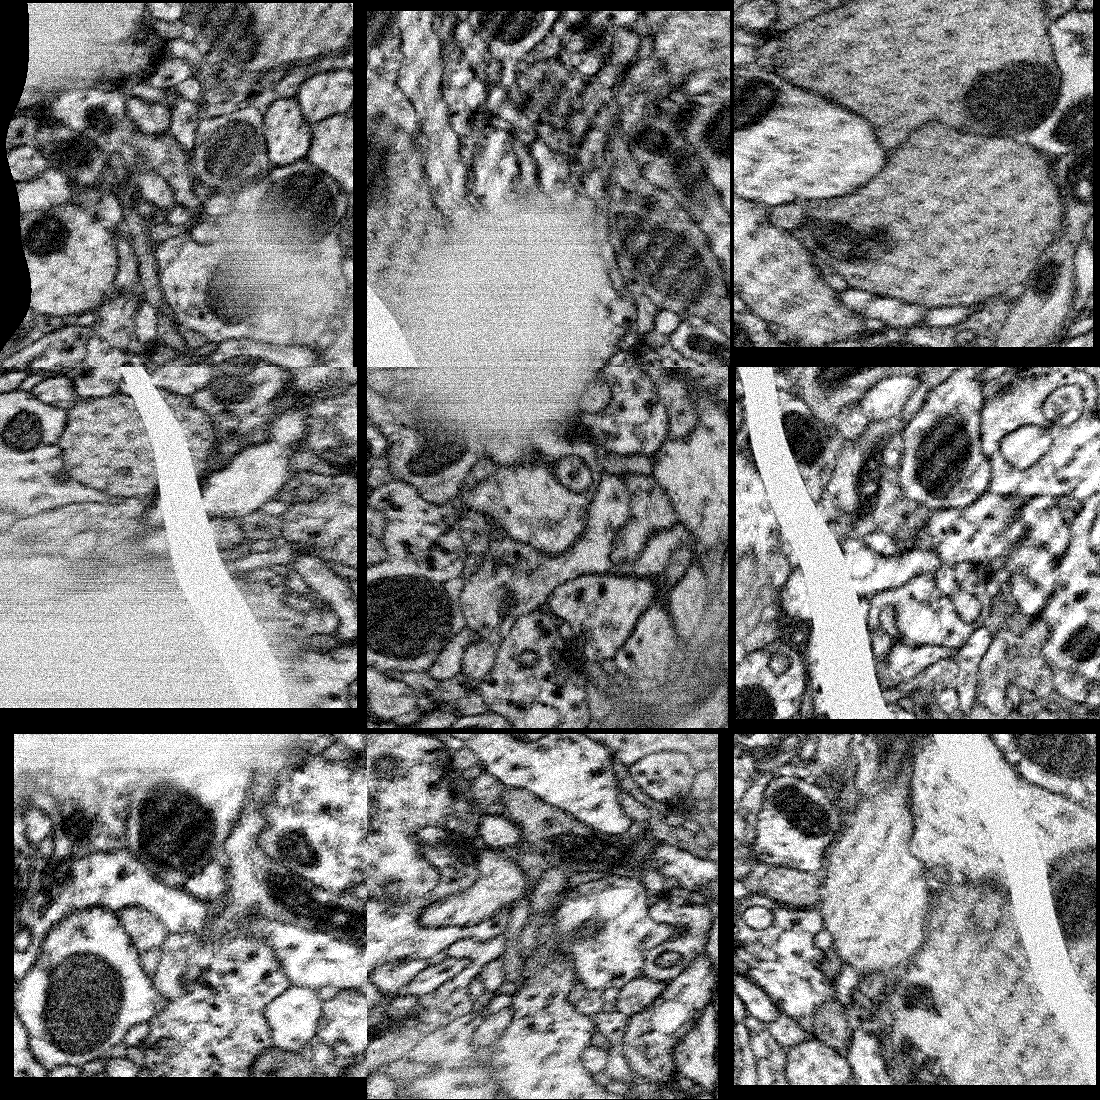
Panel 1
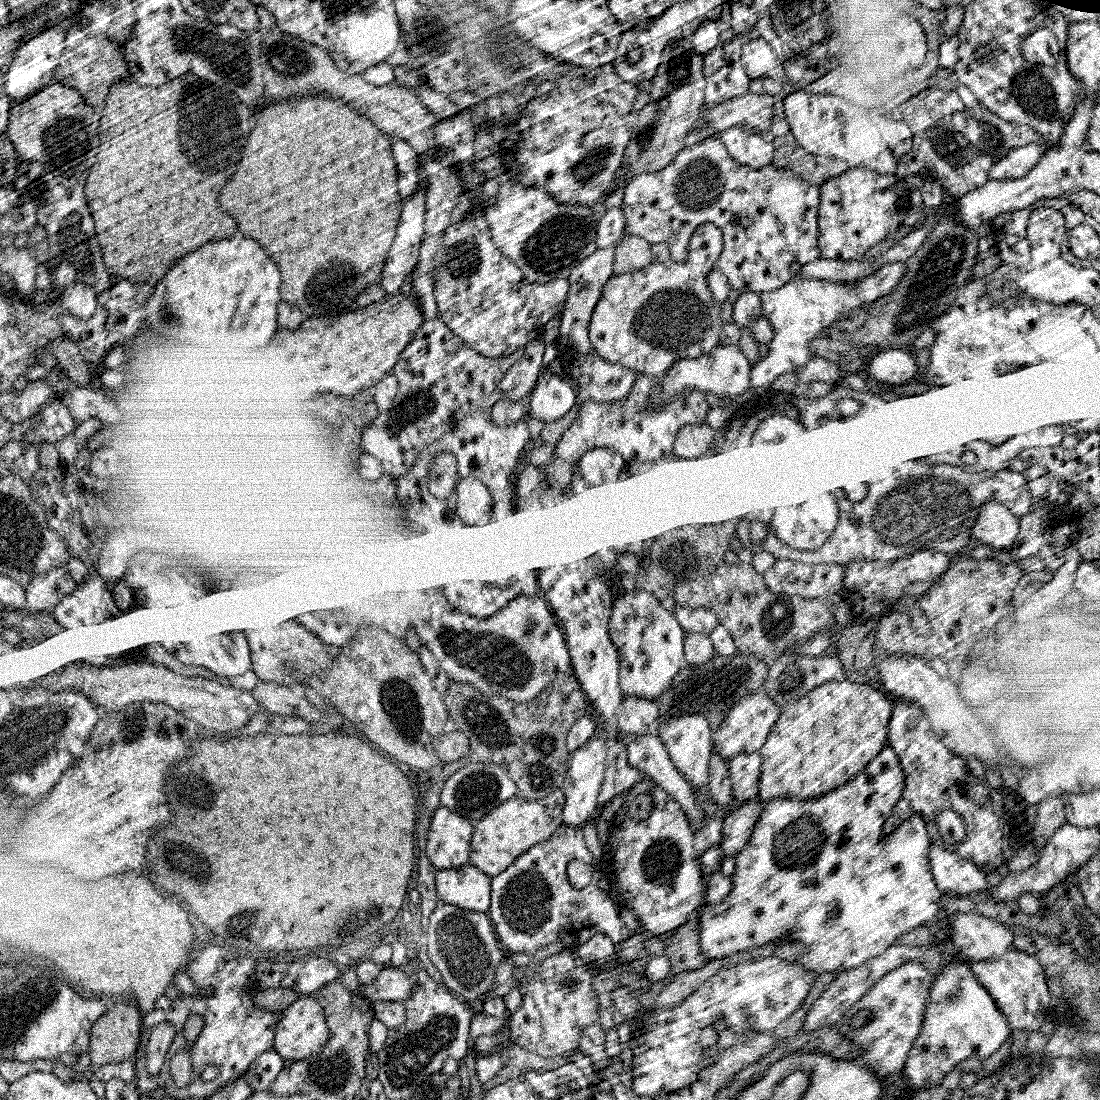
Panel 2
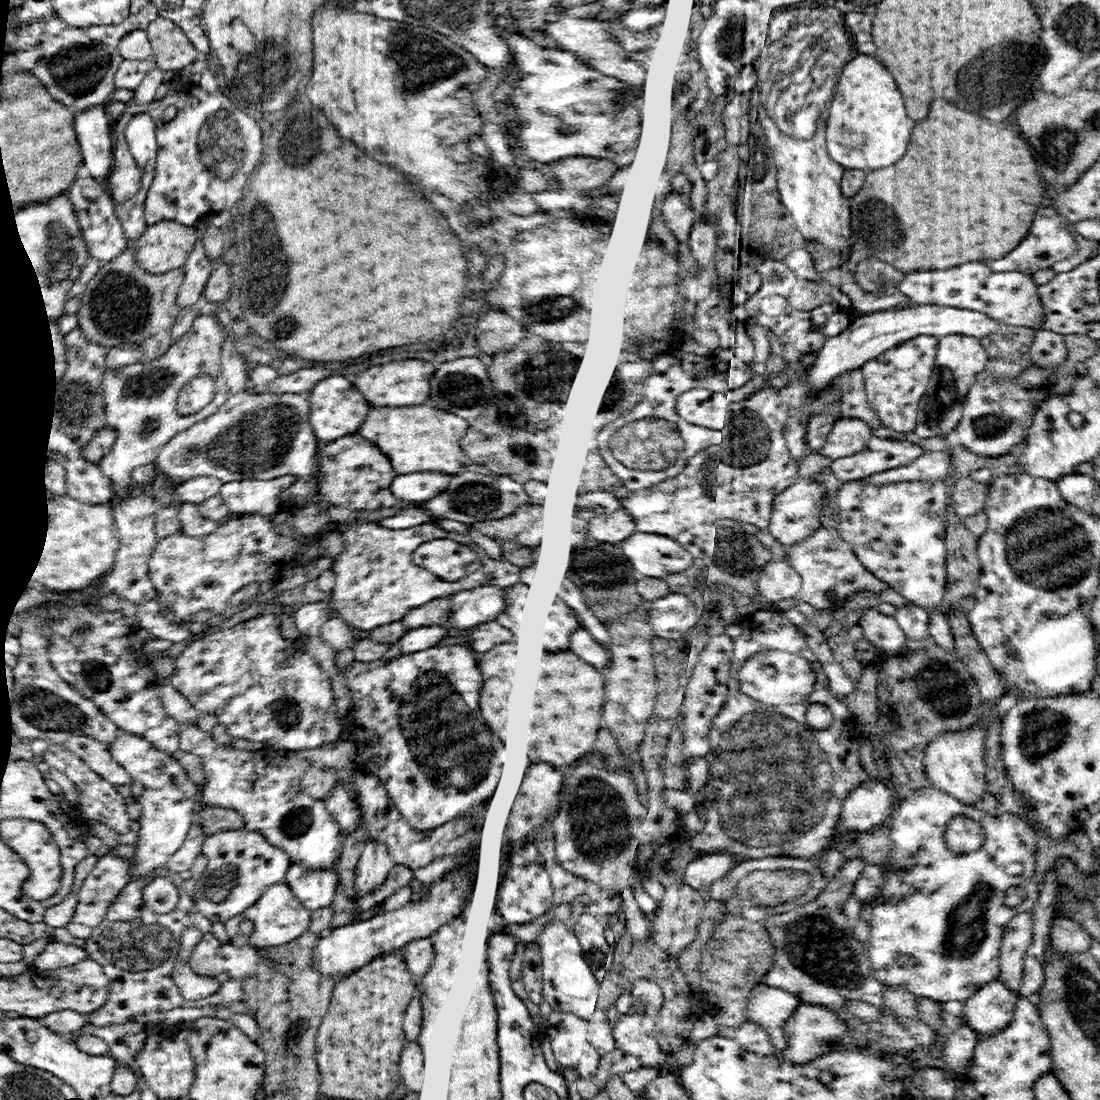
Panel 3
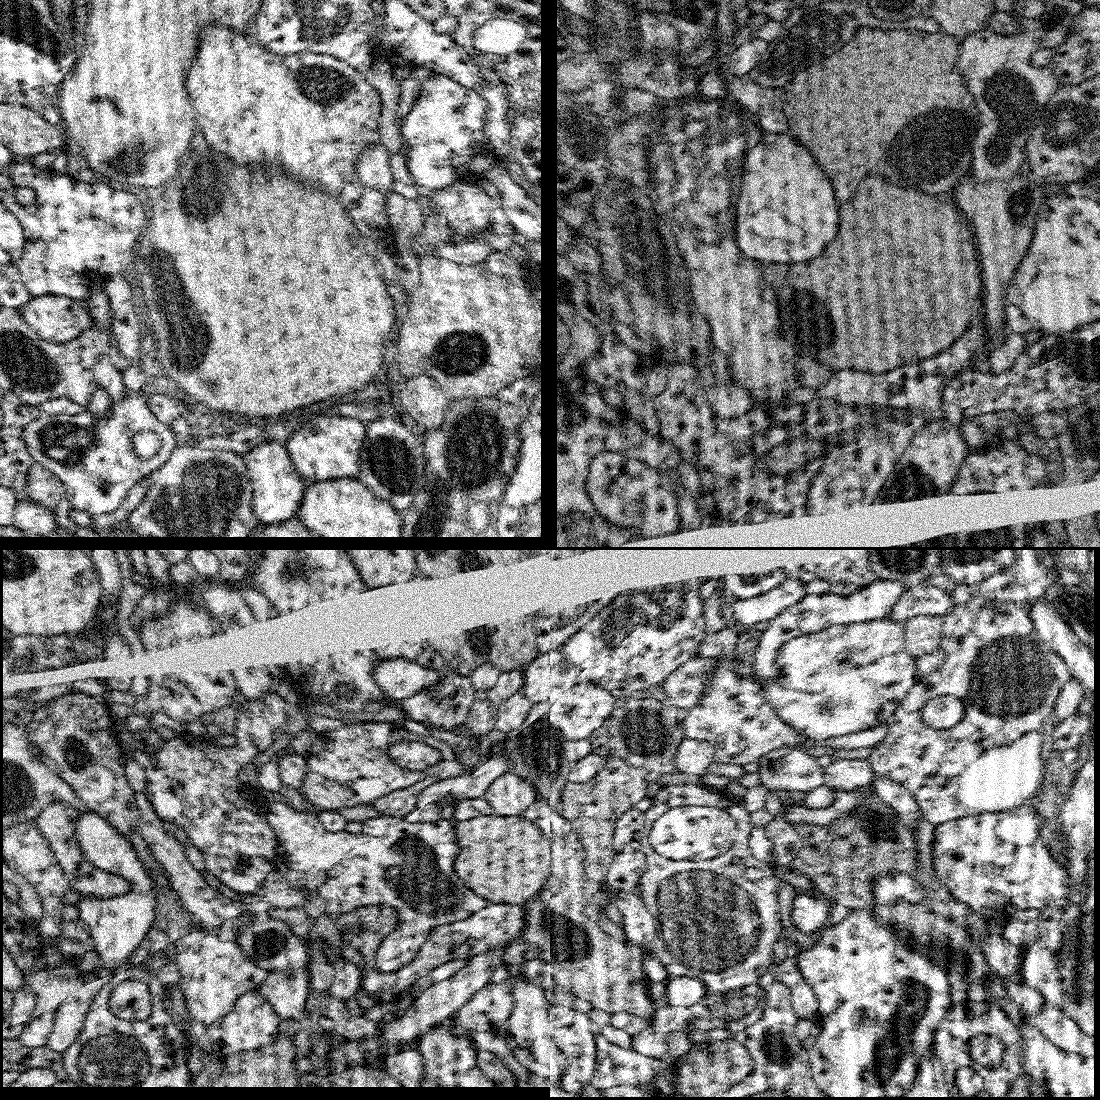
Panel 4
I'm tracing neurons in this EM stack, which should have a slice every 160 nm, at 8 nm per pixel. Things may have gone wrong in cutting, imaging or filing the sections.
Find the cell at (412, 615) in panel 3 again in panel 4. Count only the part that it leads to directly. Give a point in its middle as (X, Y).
(399, 803)

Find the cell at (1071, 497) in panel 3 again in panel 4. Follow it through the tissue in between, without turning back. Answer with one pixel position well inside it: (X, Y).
(1047, 622)

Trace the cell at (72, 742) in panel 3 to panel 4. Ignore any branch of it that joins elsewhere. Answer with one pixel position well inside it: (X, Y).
(60, 824)

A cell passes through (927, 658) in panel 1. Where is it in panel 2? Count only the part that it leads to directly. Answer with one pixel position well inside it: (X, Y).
(689, 739)

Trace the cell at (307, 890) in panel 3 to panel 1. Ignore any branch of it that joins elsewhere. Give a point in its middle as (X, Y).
(687, 607)

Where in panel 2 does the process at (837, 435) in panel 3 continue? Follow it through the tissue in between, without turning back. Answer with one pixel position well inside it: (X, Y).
(550, 398)

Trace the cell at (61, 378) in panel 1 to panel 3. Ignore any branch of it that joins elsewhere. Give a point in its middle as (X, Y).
(416, 640)

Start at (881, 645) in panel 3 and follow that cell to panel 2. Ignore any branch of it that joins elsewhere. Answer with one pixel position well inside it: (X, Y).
(723, 369)

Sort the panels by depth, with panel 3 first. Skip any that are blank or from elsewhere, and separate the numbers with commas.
3, 4, 2, 1

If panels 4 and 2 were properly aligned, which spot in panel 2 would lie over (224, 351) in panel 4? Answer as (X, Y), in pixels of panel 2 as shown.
(358, 885)

